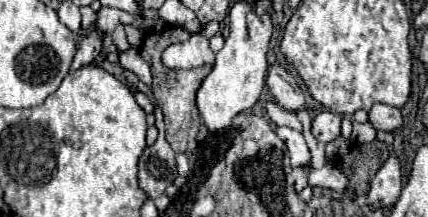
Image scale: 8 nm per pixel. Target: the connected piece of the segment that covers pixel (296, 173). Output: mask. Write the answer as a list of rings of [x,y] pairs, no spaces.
[[[305,167],[293,169],[293,179],[295,179],[295,191],[297,193],[301,193],[307,187],[307,175],[309,175],[309,169],[305,169]]]

